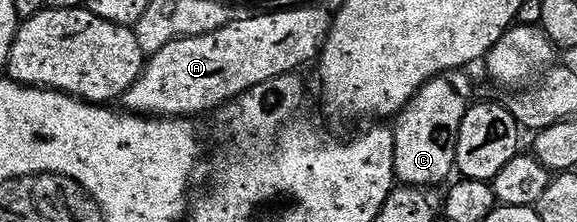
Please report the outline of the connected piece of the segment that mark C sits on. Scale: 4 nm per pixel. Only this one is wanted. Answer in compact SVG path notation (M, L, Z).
M447 69L445 73L437 73L426 81L422 88L414 94L409 105L401 114L398 129L394 134L394 172L397 180L406 187L427 187L426 185L438 185L451 172L456 169L456 149L453 144L446 142L446 136L457 134L460 123L464 123L464 115L470 110L475 100L474 85L466 71Z

